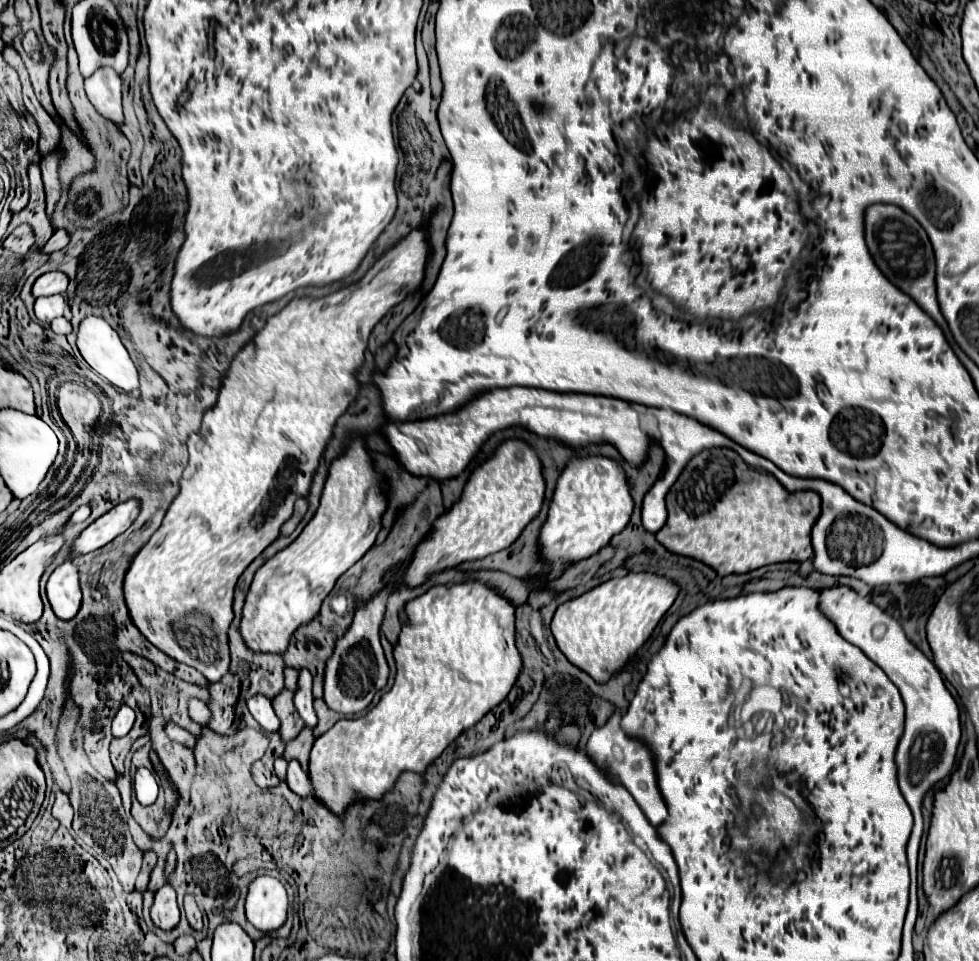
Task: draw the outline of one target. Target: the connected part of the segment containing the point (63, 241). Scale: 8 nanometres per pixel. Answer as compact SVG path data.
M60 228L60 230L54 232L54 236L48 240L48 246L44 246L42 252L44 254L52 254L54 250L62 250L68 244L68 240L70 240L70 234L64 228Z

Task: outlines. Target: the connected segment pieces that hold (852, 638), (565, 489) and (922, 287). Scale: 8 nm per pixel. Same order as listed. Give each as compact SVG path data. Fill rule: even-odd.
M848 586L824 588L818 592L820 612L836 626L838 634L850 644L858 646L874 664L878 664L886 676L896 684L906 704L906 730L896 750L898 784L906 802L914 814L914 828L908 842L908 858L918 858L918 844L924 832L920 814L922 798L930 786L946 780L954 770L954 756L960 742L960 716L958 706L948 692L938 668L906 638L900 622L886 614L880 606L868 598L858 596Z
M584 456L584 458L574 458L564 472L558 478L556 490L554 490L554 498L550 502L550 510L548 510L548 520L544 522L542 530L540 530L540 548L546 560L550 560L550 574L538 582L532 582L530 586L538 586L544 584L546 580L556 578L566 564L570 562L578 562L582 558L588 558L592 554L596 554L602 546L606 546L612 536L620 534L626 524L630 522L630 516L634 512L634 500L632 500L632 484L628 474L624 472L624 468L620 466L620 462L606 458L606 456Z
M872 204L864 214L864 238L868 252L880 272L902 292L906 292L946 334L950 340L952 334L944 316L940 314L936 302L936 284L934 284L934 252L924 228L902 208L890 204Z

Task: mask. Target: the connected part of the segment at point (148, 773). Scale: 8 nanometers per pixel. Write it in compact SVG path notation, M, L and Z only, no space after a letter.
M138 768L132 782L134 782L134 794L140 800L140 804L144 806L154 804L154 800L158 798L158 788L160 788L156 774L148 768Z

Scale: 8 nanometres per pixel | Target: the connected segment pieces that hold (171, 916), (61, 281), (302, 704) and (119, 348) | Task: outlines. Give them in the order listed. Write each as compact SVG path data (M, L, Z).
M169 883L164 884L156 892L154 904L150 908L150 916L152 916L154 924L160 926L162 930L170 930L178 924L180 910L178 910L178 904L176 904L176 892Z
M48 272L40 276L32 288L32 294L38 296L54 296L54 294L64 294L68 288L68 276L62 272Z
M300 670L298 690L294 694L294 706L308 728L314 728L314 706L312 706L312 686L310 686L310 672Z
M88 316L86 320L82 320L80 330L78 330L78 350L82 354L82 358L100 374L104 376L108 382L112 382L114 386L118 386L120 390L132 394L140 390L140 372L138 366L134 364L134 360L130 358L126 346L122 344L120 336L116 334L116 330L102 318L94 318Z

